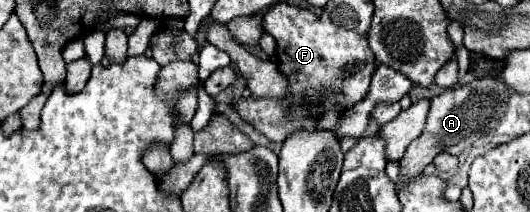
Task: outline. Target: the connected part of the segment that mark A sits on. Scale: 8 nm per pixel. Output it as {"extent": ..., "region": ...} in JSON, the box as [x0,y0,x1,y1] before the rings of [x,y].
{"extent":[401,78,511,182],"region":[[[477,78],[475,82],[445,90],[441,96],[435,96],[431,100],[431,110],[427,116],[425,130],[421,132],[419,138],[415,138],[409,144],[405,156],[401,158],[403,182],[421,174],[423,168],[431,164],[439,152],[449,152],[457,156],[459,152],[469,148],[475,140],[479,140],[489,130],[493,130],[497,126],[497,120],[507,110],[509,96],[511,96],[511,90],[507,90],[507,86],[503,86],[499,78]]]}

